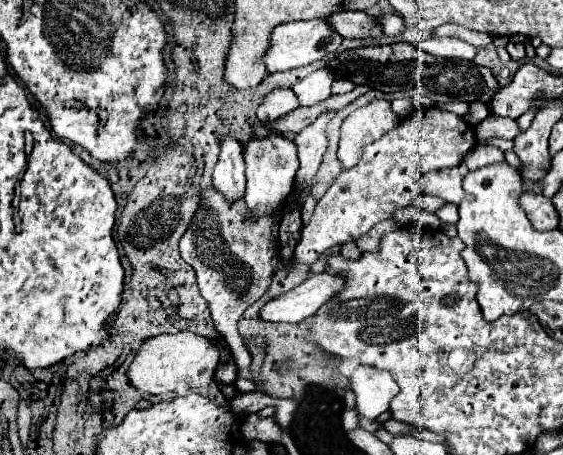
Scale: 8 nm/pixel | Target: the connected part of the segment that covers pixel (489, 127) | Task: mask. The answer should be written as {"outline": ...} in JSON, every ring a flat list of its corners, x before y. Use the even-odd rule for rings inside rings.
{"outline":[[484,119,478,127,476,133,486,139,486,137,504,137,504,139,514,139,520,133,520,127,512,119]]}

